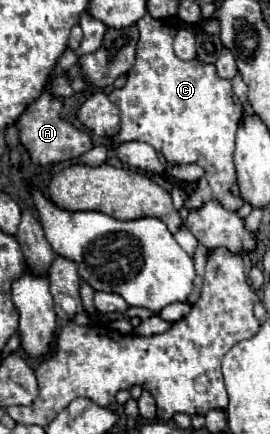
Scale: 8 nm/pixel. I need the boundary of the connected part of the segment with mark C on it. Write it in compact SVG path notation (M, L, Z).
M144 16L138 20L140 28L140 40L136 50L136 64L128 72L128 82L120 90L110 92L110 100L120 108L120 132L112 138L112 146L120 146L124 142L146 142L150 144L158 154L162 154L170 164L198 164L204 168L204 176L196 182L194 194L186 198L184 206L188 210L198 210L202 204L214 200L222 204L226 210L234 212L242 206L242 200L238 200L232 194L232 184L236 182L234 172L234 138L238 130L238 122L242 118L242 106L238 98L232 92L232 84L228 80L220 80L216 76L214 64L202 64L200 60L184 62L176 58L172 50L172 36L164 22Z

